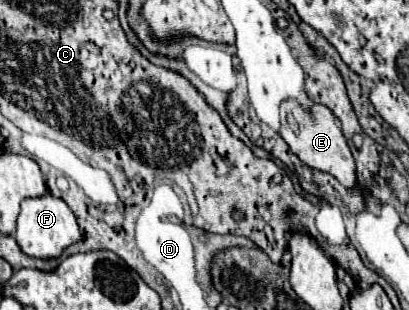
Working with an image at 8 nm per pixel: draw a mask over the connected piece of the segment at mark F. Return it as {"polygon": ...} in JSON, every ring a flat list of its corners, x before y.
{"polygon":[[46,191,42,197,36,197,36,199,24,199,22,211,18,215,16,241,26,255,52,259,52,257,58,257,68,245,76,243,78,239,80,239,80,229,78,229,76,217,64,199,54,197,50,191]]}

